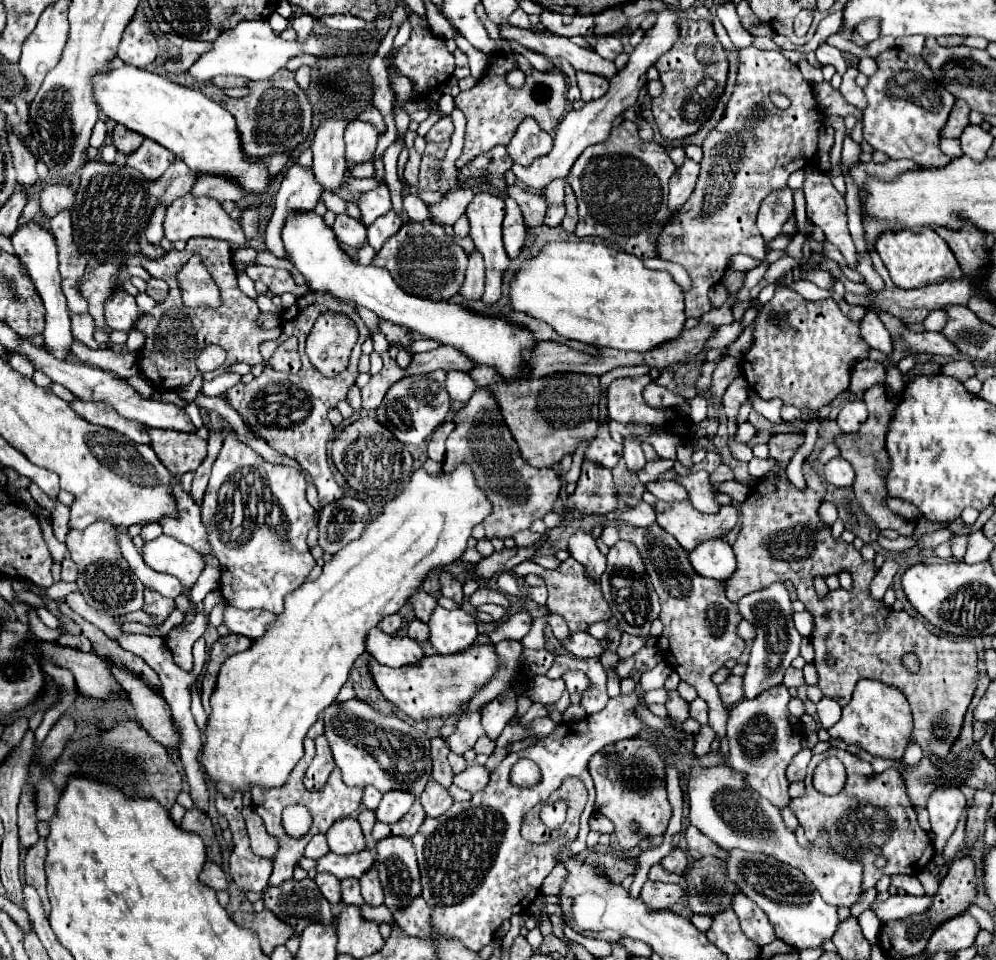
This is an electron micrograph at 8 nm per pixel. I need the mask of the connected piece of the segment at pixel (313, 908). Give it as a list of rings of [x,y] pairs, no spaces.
[[[313,879],[283,881],[281,885],[267,887],[263,891],[265,907],[275,913],[281,921],[289,923],[301,933],[311,923],[331,923],[331,905],[321,895]]]

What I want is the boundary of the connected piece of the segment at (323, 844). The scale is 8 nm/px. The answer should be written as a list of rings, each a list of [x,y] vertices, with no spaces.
[[[315,835],[305,848],[305,857],[318,860],[329,853],[329,846],[325,835]]]

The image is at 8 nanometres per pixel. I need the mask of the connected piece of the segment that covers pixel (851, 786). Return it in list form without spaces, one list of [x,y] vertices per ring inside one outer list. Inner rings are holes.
[[[831,747],[825,753],[811,757],[805,775],[805,793],[799,799],[791,799],[789,807],[803,825],[809,841],[813,841],[819,835],[819,829],[825,827],[831,833],[831,841],[835,841],[835,851],[847,853],[847,857],[859,857],[859,861],[863,861],[863,889],[871,889],[881,875],[919,875],[935,855],[929,835],[917,823],[917,815],[905,793],[901,773],[897,769],[887,769],[881,775],[873,775],[871,763],[859,761],[855,755],[843,749]],[[831,755],[843,761],[847,769],[847,785],[839,795],[833,797],[815,791],[811,783],[819,757]],[[879,855],[887,857],[883,871],[879,871],[873,863]]]

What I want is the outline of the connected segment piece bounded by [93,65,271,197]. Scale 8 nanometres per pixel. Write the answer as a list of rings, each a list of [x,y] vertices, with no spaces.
[[[123,65],[95,75],[93,99],[107,119],[157,141],[181,157],[191,169],[227,175],[243,185],[253,197],[263,197],[269,191],[271,181],[267,167],[261,165],[259,159],[249,159],[243,153],[235,117],[231,117],[231,113],[219,103],[207,99],[201,91],[183,87],[147,69]]]

